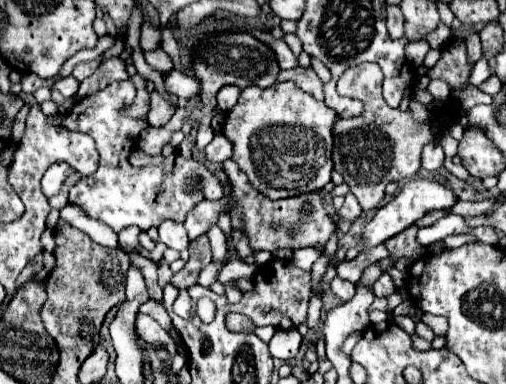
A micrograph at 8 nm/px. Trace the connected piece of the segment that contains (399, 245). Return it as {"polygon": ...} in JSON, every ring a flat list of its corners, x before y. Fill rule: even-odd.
{"polygon":[[413,225,413,227,407,227,405,231,401,231,401,233,397,233,395,237,391,237,391,239,387,239,385,241,385,245,387,245,387,249,391,251,391,259,399,259,399,257,407,257,407,259,411,259,411,261,415,261,417,257,421,257,421,255,425,255,425,247,421,247,419,243,417,243,417,225]]}

